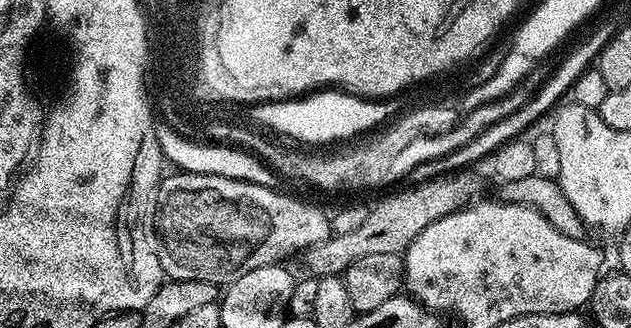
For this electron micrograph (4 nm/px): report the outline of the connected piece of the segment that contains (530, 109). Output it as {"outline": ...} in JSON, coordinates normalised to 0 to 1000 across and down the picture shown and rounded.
{"outline":[[[973,88],[952,95],[952,107],[940,107],[940,119],[933,119],[933,131],[927,131],[927,143],[921,143],[921,155],[914,155],[914,168],[908,168],[908,180],[892,180],[889,192],[876,207],[873,226],[865,238],[865,253],[849,268],[845,290],[823,332],[816,332],[816,345],[810,345],[810,357],[797,357],[797,369],[784,369],[784,381],[778,381],[778,393],[772,393],[753,418],[753,430],[740,430],[740,442],[734,442],[727,454],[721,454],[721,466],[708,466],[708,479],[696,479],[689,491],[677,491],[670,503],[658,503],[658,515],[645,546],[650,561],[675,558],[680,546],[693,546],[699,534],[710,534],[721,521],[748,512],[748,497],[756,497],[780,473],[784,454],[791,454],[791,442],[797,442],[803,430],[818,424],[834,409],[832,396],[856,357],[862,338],[875,341],[878,329],[891,311],[889,287],[900,280],[906,268],[908,253],[926,216],[935,213],[937,195],[945,183],[946,168],[956,149],[956,137],[962,137],[962,125],[971,110]]]}

